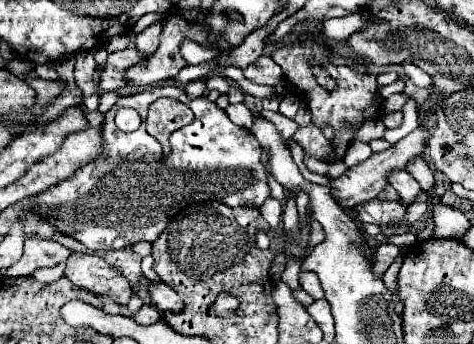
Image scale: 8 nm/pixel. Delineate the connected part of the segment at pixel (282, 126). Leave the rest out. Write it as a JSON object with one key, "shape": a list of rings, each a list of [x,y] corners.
{"shape":[[[263,110],[263,116],[267,116],[267,120],[271,120],[271,124],[275,124],[275,128],[279,128],[279,134],[283,136],[283,144],[291,146],[293,134],[295,134],[295,130],[297,130],[297,124],[295,124],[291,118],[285,118],[285,116],[279,114],[279,112]]]}

